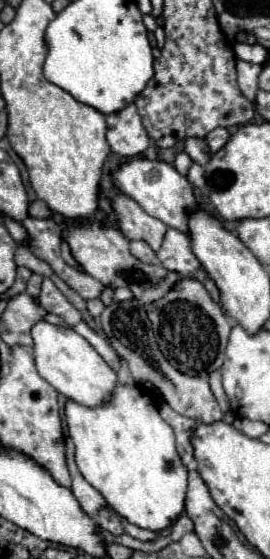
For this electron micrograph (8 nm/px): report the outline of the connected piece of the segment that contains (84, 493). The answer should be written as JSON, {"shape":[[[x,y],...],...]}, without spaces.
{"shape":[[[67,437],[65,441],[65,449],[67,449],[67,467],[69,467],[69,473],[71,473],[71,479],[73,479],[73,485],[71,485],[71,491],[73,495],[77,497],[81,509],[89,515],[89,517],[95,517],[103,507],[107,507],[107,501],[103,499],[103,495],[93,489],[85,479],[83,475],[79,473],[77,465],[75,465],[75,445],[73,441]]]}

